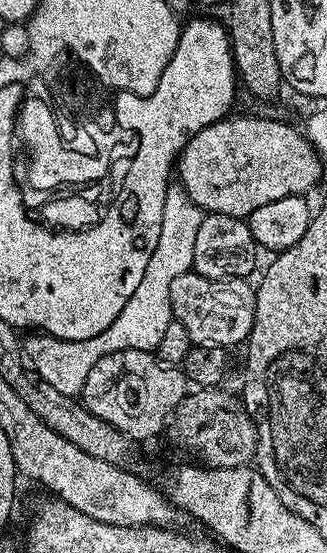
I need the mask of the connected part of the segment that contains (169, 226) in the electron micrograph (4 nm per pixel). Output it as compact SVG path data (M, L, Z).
M168 187L165 210L161 214L161 238L157 238L157 250L153 258L149 258L149 266L145 266L145 274L141 277L137 290L133 290L133 298L125 302L125 310L117 314L109 330L101 330L101 334L93 338L62 340L46 334L24 335L21 340L23 358L31 371L49 382L53 390L61 390L61 394L75 398L82 393L90 370L103 355L126 348L147 352L158 349L161 337L165 335L165 330L173 318L169 286L173 286L173 278L181 278L181 274L192 271L197 228L201 226L204 215L203 209L191 201L189 194L183 191L182 187Z

